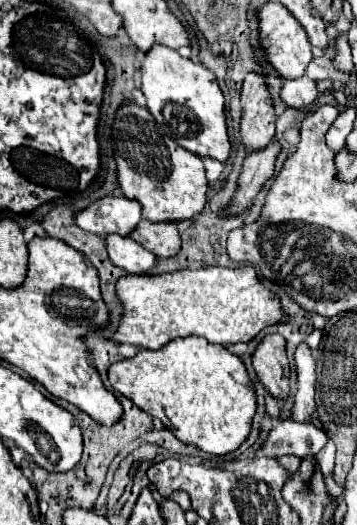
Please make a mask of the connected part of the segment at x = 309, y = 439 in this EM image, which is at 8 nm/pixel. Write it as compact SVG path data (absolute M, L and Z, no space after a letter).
M279 422L271 428L267 438L261 442L257 454L279 458L283 454L295 454L299 458L317 454L327 444L327 436L315 424L303 422Z

